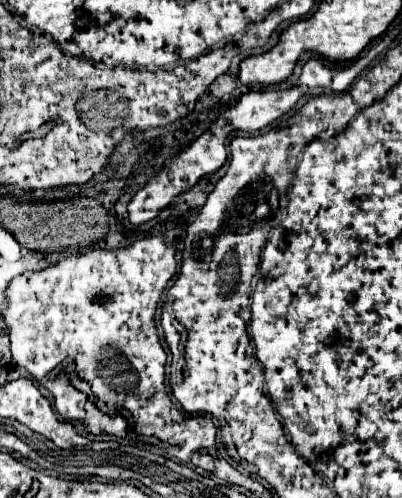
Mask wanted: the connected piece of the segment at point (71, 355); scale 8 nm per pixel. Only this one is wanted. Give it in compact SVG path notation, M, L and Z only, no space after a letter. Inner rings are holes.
M161 236L137 240L129 248L89 250L87 254L65 253L55 266L49 266L41 272L25 272L7 288L9 306L3 316L9 326L11 354L21 368L33 374L35 380L53 394L55 408L65 420L81 420L87 424L91 434L115 434L127 438L129 430L133 430L141 436L157 436L159 440L169 442L171 450L177 452L173 456L181 462L189 462L227 482L235 482L237 470L215 454L213 422L207 416L185 416L171 404L167 396L164 384L167 355L160 344L153 314L163 288L175 276L175 272L175 248L167 246ZM69 370L77 370L79 378L91 386L93 396L73 386Z

